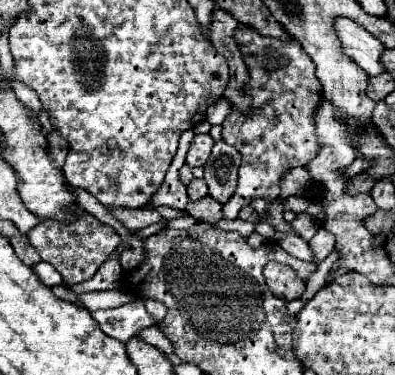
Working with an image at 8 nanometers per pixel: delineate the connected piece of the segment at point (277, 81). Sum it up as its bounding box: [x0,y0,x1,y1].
[222,25,322,219]

